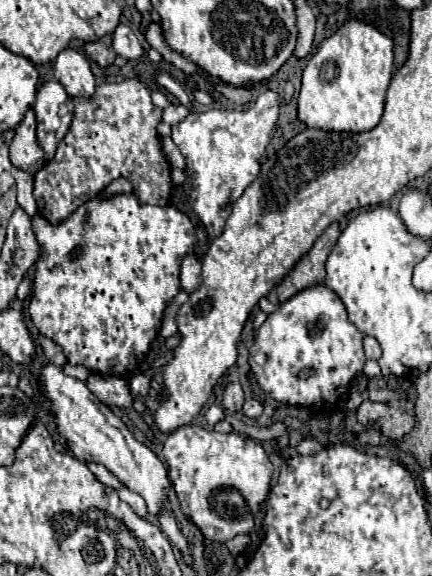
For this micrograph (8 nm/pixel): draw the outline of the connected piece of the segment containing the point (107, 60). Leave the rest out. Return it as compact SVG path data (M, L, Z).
M107 34L107 36L103 36L103 38L97 40L97 42L85 44L85 54L87 54L87 58L91 58L91 60L93 60L97 66L101 66L101 68L113 64L115 52L113 52L113 48L111 48L111 36Z

